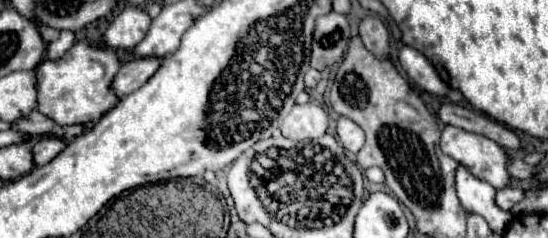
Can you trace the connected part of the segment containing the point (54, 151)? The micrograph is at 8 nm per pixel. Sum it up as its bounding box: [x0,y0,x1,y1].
[33,138,65,166]

